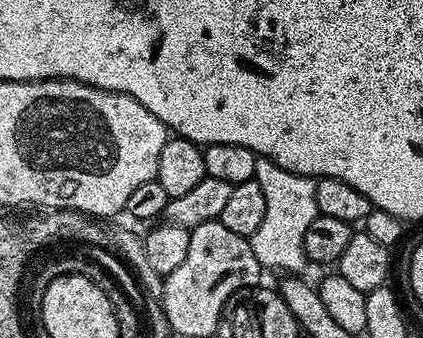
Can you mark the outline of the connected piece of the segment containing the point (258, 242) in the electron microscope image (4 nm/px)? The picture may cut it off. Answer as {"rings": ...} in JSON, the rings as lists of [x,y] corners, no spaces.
{"rings":[[[257,158],[254,179],[260,183],[265,193],[265,217],[257,231],[250,235],[251,248],[257,257],[260,268],[276,267],[283,273],[299,273],[309,260],[303,242],[305,231],[320,214],[315,196],[316,180],[310,175],[298,175],[281,169],[272,159]]]}

